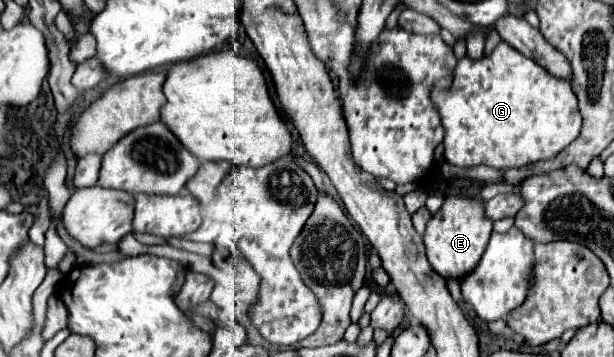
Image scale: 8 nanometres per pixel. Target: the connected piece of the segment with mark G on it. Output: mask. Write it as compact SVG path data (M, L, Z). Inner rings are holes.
M500 42L488 56L482 56L480 60L472 60L468 56L460 58L456 68L452 70L452 78L450 78L450 86L448 88L442 88L442 86L434 86L432 88L432 104L436 106L438 114L440 114L440 120L442 120L442 126L444 126L444 158L454 164L454 166L478 166L478 164L486 164L486 166L492 166L492 168L518 168L518 166L526 166L530 162L536 162L536 160L546 160L546 158L552 158L556 156L556 152L564 150L564 146L568 146L578 134L580 134L580 112L578 112L578 100L570 88L570 82L564 80L564 78L556 78L552 76L548 70L544 70L536 60L530 60L528 56L524 56L522 52L518 52L516 48L512 48L510 44L506 42Z

